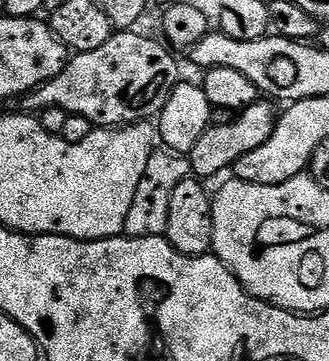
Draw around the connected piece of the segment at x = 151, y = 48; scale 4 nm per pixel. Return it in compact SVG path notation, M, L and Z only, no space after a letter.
M122 29L104 41L100 49L77 52L59 75L22 96L21 110L40 113L49 107L64 109L67 115L88 117L95 128L157 120L180 82L178 63L174 60L175 52L165 42L157 43L138 33Z

